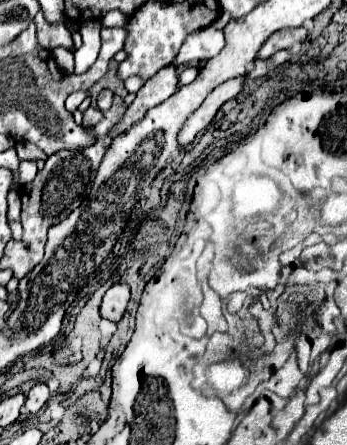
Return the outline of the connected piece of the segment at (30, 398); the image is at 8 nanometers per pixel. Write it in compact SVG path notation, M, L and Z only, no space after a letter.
M39 381L39 383L35 383L35 385L31 387L31 391L27 393L25 407L27 407L31 413L37 413L47 401L49 401L49 387Z

